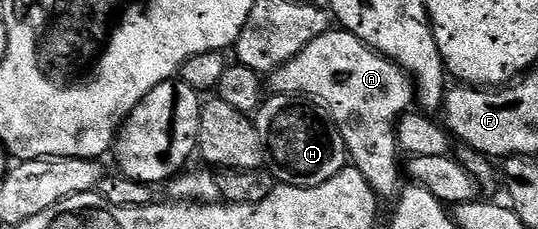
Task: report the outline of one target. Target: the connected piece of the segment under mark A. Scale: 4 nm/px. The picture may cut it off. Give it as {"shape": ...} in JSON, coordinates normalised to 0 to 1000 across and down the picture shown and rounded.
{"shape":[[[638,122],[610,131],[591,175],[569,192],[546,262],[524,279],[524,297],[507,306],[496,328],[494,376],[506,410],[539,410],[586,437],[621,524],[621,541],[636,576],[636,611],[647,651],[652,721],[673,769],[688,821],[695,821],[701,865],[734,869],[747,825],[747,659],[738,585],[743,515],[760,493],[770,463],[770,358],[738,271],[727,271],[719,245],[690,218],[665,157]]]}

